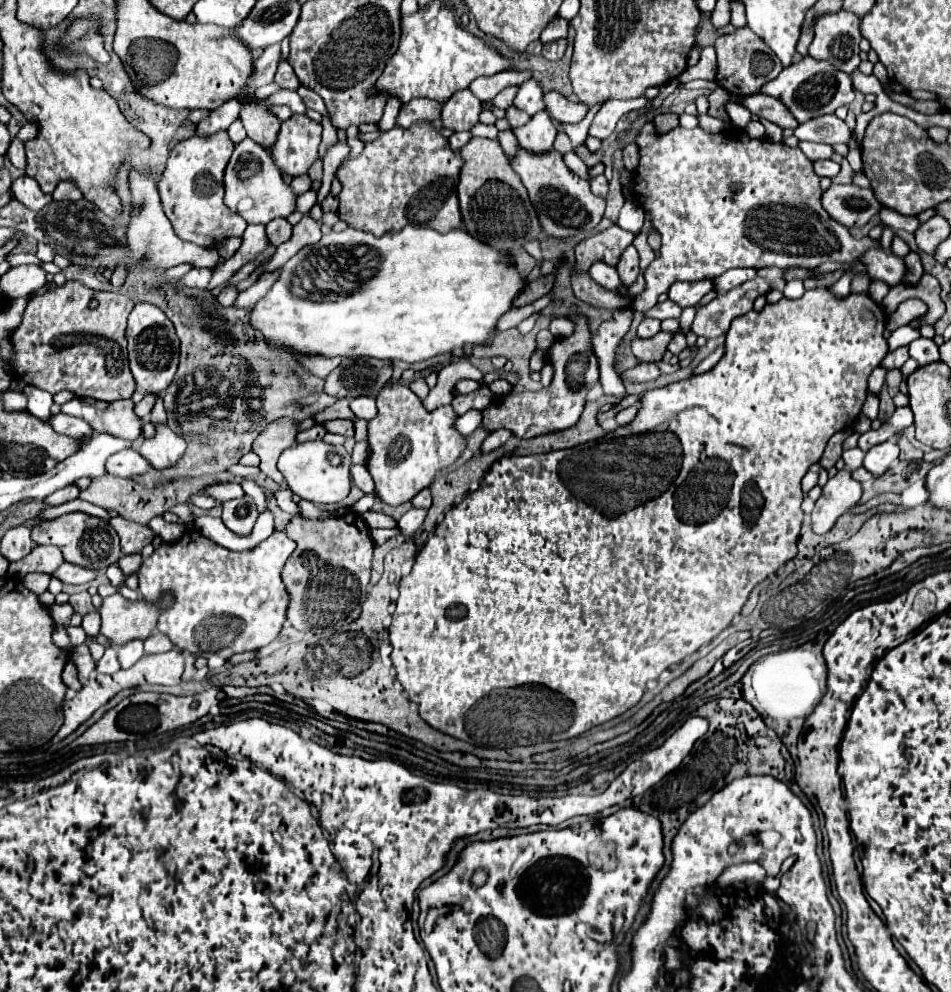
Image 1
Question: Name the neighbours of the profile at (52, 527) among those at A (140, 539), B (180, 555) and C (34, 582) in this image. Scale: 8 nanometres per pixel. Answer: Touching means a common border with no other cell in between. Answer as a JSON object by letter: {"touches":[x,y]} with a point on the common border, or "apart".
{"A":{"touches":[117,535]},"B":"apart","C":"apart"}

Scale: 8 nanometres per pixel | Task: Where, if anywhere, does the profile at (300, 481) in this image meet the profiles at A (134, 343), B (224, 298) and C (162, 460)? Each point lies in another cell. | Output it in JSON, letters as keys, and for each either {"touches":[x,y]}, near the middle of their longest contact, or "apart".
{"A":"apart","B":"apart","C":"apart"}

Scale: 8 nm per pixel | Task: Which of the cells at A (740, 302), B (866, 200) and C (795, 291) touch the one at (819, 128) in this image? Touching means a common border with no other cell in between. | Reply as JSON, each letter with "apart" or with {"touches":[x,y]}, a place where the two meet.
{"A":"apart","B":"apart","C":"apart"}

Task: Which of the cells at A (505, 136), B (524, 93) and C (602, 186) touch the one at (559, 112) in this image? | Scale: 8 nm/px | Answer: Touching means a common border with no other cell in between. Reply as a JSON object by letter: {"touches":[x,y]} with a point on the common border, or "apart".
{"A":"apart","B":{"touches":[543,100]},"C":"apart"}

